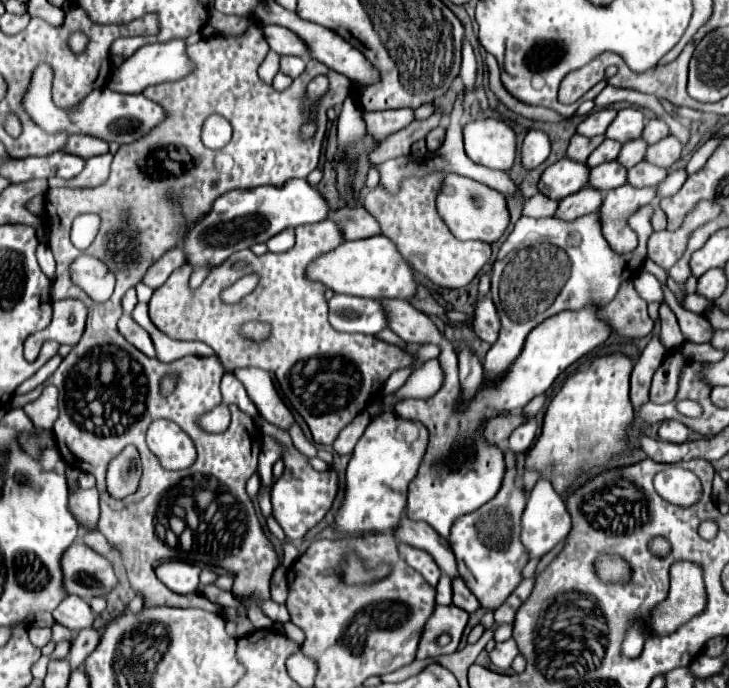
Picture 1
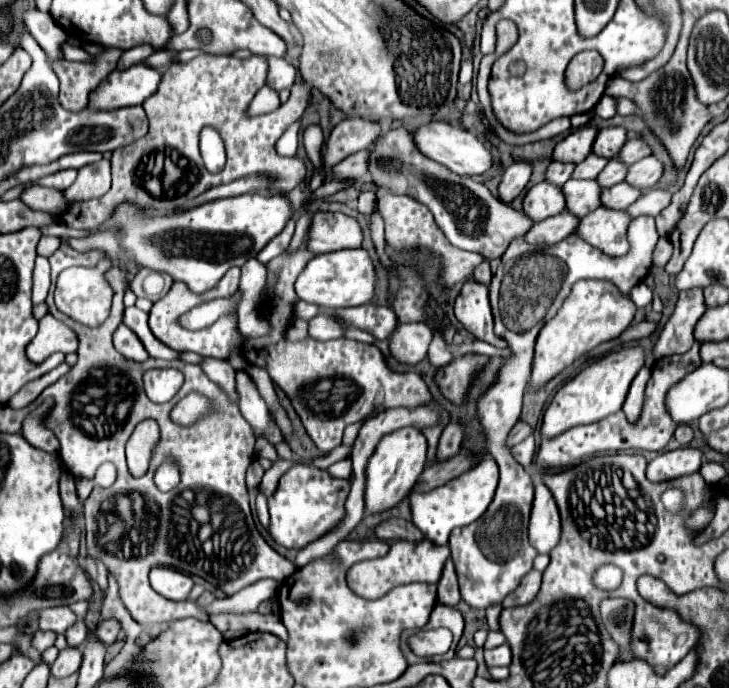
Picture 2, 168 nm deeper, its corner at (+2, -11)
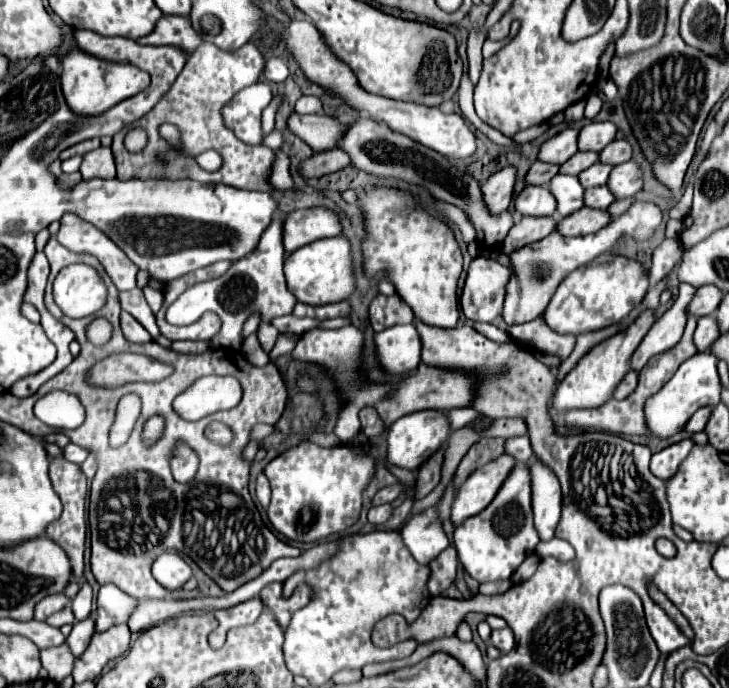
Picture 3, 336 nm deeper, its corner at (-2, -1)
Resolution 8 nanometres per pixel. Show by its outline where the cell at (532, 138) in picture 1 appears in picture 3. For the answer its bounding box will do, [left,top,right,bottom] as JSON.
[483,166,517,212]

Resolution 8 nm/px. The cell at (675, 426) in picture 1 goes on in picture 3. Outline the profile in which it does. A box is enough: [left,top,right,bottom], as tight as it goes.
[685,406,711,434]

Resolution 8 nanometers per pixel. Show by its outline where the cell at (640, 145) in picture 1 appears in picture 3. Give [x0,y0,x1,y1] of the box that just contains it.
[579,162,613,188]

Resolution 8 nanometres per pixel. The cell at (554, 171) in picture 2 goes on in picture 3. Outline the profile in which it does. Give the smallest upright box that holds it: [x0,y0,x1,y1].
[527,160,559,186]

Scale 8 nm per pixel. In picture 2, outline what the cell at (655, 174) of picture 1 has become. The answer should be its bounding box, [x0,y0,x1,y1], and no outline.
[601,182,641,210]

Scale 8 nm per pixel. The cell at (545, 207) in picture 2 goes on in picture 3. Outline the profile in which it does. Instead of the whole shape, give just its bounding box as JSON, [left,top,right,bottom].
[515,186,557,216]

